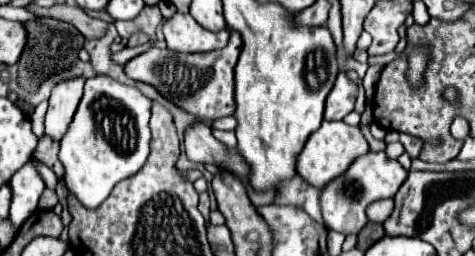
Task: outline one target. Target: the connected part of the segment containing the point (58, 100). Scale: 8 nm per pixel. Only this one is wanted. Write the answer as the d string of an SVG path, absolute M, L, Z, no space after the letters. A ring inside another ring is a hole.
M80 77L80 79L62 81L52 89L52 97L48 101L48 111L44 121L46 135L52 141L60 141L62 135L68 131L68 125L82 97L82 87L84 87L84 79Z

